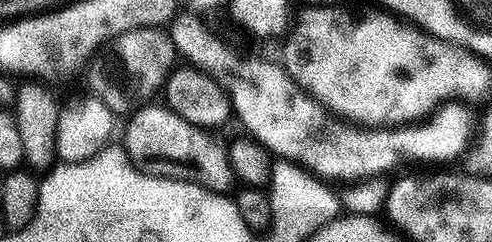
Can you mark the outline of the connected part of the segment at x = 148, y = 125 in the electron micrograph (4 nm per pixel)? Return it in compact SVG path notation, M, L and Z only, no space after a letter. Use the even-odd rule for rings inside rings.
M147 104L140 110L135 110L129 115L126 131L122 134L120 145L130 157L130 163L143 174L151 174L157 178L172 178L179 182L195 182L206 190L217 194L226 194L230 185L235 185L233 168L229 164L229 154L225 145L213 138L214 134L209 129L202 129L201 126L194 126L192 123L176 115L165 105Z

